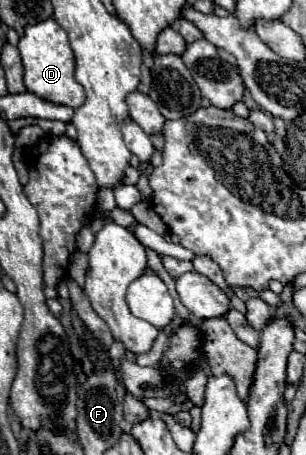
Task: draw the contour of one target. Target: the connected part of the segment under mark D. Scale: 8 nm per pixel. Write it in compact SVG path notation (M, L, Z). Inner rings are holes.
M48 17L36 25L28 25L24 29L24 37L18 41L18 49L24 63L24 85L30 93L38 95L44 101L52 101L56 105L66 105L78 109L84 103L84 91L74 81L74 53L70 49L70 41L66 31Z

